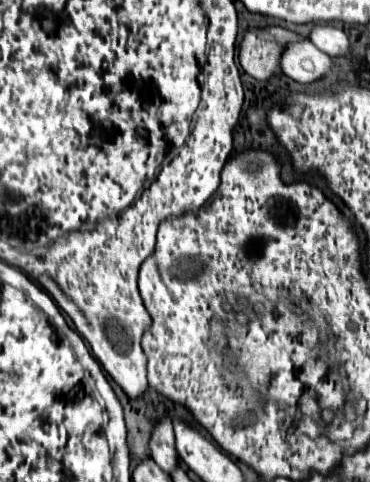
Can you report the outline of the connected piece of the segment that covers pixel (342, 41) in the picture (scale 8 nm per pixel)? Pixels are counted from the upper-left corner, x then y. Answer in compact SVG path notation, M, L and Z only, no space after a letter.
M320 24L310 32L310 42L320 48L324 54L332 56L332 58L340 58L340 56L348 56L350 54L350 40L348 36L330 24Z

